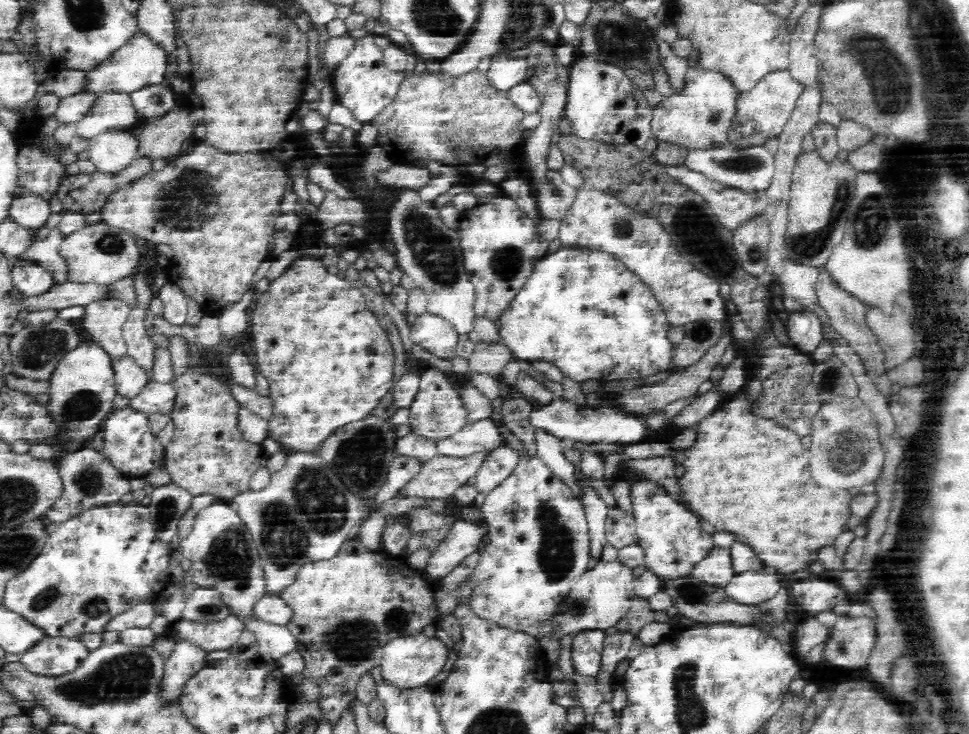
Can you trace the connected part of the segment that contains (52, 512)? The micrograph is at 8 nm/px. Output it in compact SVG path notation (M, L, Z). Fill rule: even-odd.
M89 445L76 452L65 453L55 463L62 479L63 492L45 512L45 516L57 525L90 508L116 504L131 490L129 479L118 472L102 452L92 450Z

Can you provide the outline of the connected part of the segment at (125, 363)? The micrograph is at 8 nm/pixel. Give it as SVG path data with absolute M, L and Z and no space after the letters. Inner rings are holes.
M130 356L110 359L113 381L120 396L136 398L140 390L148 384L148 373Z

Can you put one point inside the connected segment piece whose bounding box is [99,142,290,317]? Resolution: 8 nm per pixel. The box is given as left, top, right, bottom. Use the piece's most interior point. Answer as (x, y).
(217, 211)

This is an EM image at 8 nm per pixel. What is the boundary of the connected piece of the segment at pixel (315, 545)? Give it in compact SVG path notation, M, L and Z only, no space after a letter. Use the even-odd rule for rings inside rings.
M286 450L286 466L271 474L270 482L260 490L248 489L241 492L225 503L235 509L245 527L253 536L256 550L264 569L265 591L268 595L280 595L291 584L296 582L300 568L308 563L328 561L338 555L340 547L346 541L348 533L354 526L366 518L376 502L374 499L364 499L350 492L350 489L328 467L321 463L321 458L313 452L296 452Z

